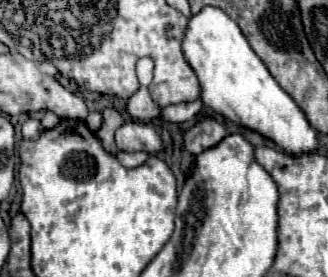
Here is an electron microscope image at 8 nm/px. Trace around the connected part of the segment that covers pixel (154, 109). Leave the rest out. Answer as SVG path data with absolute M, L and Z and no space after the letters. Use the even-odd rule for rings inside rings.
M140 87L140 89L128 99L126 111L130 113L132 119L144 121L144 123L148 123L150 119L158 119L158 117L162 115L162 107L150 99L148 87Z

